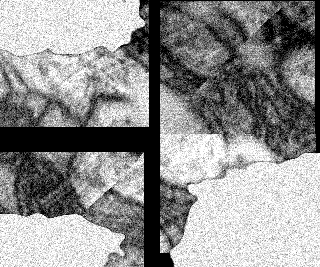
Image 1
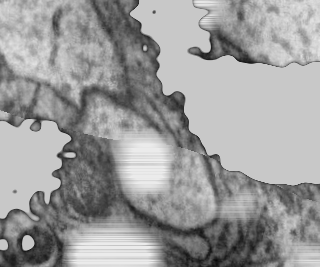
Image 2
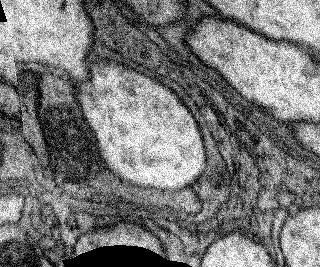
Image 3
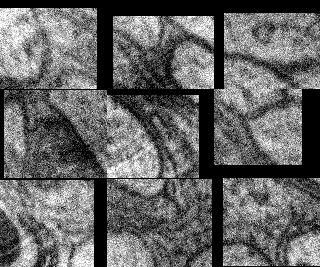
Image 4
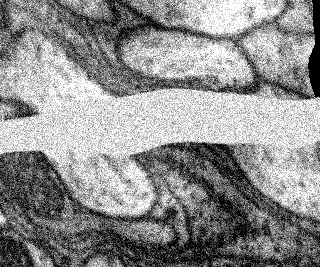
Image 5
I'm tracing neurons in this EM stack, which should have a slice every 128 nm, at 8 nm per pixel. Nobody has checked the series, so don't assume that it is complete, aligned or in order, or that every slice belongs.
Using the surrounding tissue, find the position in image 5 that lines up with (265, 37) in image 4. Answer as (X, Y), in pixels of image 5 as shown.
(253, 18)

